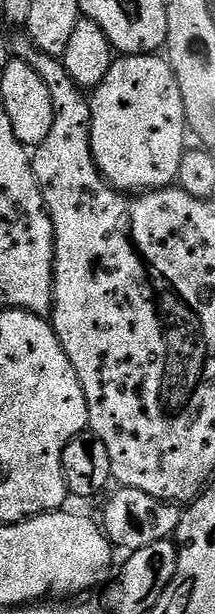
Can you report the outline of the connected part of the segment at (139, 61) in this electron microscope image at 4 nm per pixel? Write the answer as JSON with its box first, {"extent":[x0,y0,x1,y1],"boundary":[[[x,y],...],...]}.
{"extent":[90,52,188,192],"boundary":[[[143,52],[140,54],[128,54],[115,57],[114,63],[108,68],[108,76],[99,86],[93,87],[90,103],[90,156],[94,160],[94,169],[105,178],[109,186],[123,192],[149,192],[151,190],[164,190],[173,187],[178,180],[180,164],[188,149],[188,127],[186,124],[186,113],[184,112],[184,96],[180,96],[180,84],[176,84],[176,76],[172,72],[169,62],[165,57],[154,52]]]}

